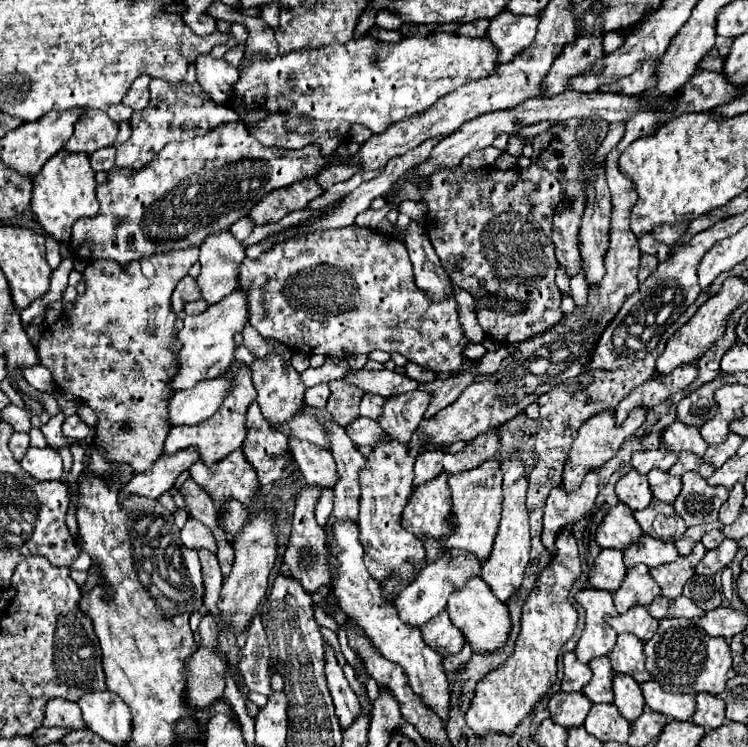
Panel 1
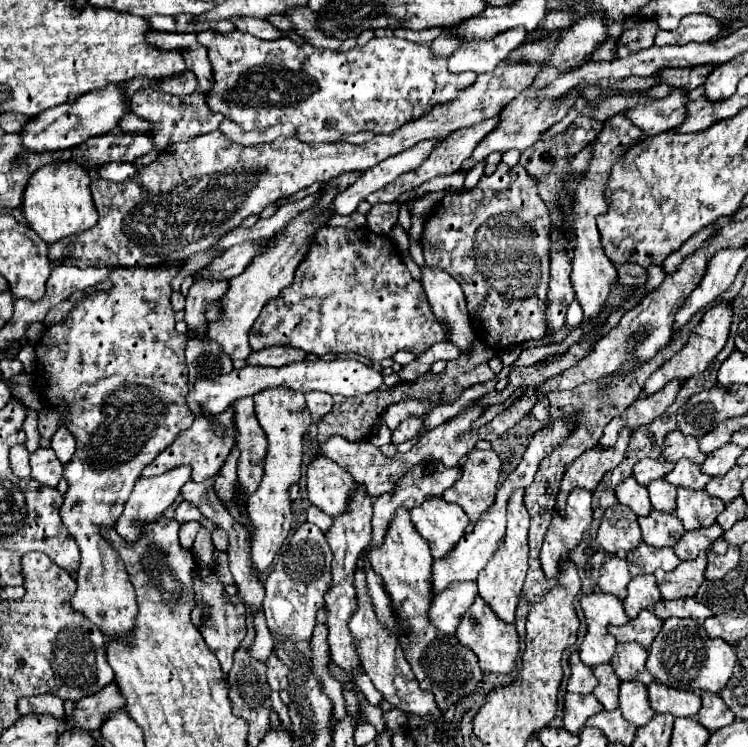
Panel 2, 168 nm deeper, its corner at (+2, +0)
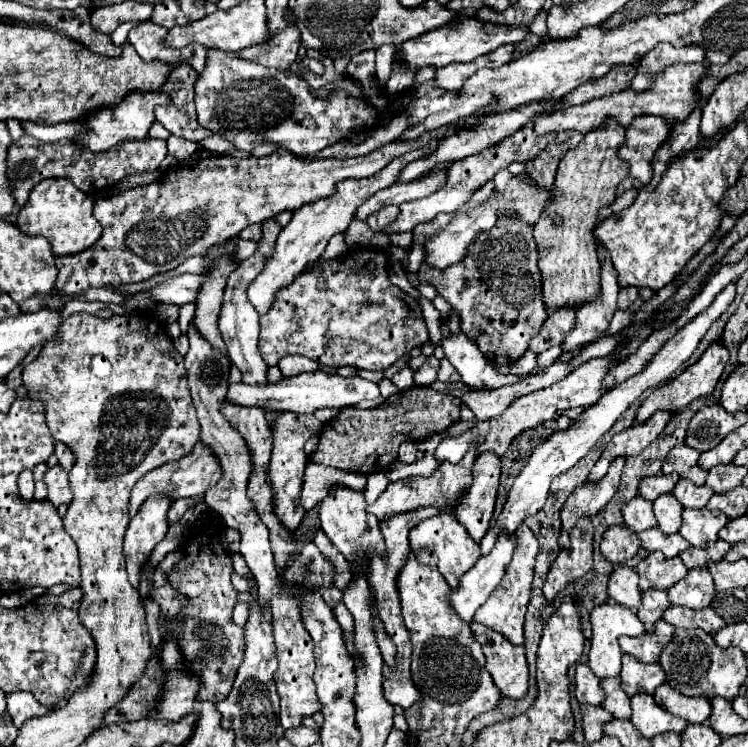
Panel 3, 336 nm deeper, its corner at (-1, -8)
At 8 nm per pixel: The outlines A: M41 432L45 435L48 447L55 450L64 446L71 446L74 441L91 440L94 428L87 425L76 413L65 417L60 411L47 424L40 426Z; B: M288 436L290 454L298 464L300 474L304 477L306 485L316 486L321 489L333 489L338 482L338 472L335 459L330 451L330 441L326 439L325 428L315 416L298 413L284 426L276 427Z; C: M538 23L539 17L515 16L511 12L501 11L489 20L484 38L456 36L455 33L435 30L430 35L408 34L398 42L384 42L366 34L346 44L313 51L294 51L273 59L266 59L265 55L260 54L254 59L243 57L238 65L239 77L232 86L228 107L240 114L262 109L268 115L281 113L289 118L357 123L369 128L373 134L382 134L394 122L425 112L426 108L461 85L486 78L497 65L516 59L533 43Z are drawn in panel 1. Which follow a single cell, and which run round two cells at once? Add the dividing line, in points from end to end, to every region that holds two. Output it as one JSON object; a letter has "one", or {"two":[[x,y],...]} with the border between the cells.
{"A":{"two":[[65,417],[61,423],[61,431],[73,441]]},"B":{"two":[[288,437],[298,437],[317,443],[329,451]]},"C":{"two":[[484,37],[497,51],[497,64]]}}

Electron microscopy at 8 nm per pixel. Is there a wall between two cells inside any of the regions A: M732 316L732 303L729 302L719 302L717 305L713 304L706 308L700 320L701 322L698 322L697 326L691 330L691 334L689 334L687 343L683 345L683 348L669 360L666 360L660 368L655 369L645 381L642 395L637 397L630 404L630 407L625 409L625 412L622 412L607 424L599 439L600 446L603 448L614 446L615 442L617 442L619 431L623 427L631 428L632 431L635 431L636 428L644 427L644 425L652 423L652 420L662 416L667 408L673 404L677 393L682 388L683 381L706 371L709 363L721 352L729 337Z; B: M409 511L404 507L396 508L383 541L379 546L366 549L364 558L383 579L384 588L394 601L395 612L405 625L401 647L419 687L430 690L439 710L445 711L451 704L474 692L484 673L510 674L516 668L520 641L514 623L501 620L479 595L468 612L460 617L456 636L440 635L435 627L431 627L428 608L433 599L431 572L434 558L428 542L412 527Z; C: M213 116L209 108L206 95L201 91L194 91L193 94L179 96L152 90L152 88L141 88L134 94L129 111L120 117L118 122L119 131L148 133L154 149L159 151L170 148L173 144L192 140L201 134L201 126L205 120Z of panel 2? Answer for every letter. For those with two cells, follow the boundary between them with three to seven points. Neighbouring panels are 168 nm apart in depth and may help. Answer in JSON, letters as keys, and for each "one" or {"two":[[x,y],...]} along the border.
{"A":{"two":[[682,382],[678,379],[671,379],[653,393],[642,395]]},"B":{"two":[[456,636],[456,639],[474,655],[483,673]]},"C":{"two":[[129,111],[145,119],[150,124],[148,132]]}}

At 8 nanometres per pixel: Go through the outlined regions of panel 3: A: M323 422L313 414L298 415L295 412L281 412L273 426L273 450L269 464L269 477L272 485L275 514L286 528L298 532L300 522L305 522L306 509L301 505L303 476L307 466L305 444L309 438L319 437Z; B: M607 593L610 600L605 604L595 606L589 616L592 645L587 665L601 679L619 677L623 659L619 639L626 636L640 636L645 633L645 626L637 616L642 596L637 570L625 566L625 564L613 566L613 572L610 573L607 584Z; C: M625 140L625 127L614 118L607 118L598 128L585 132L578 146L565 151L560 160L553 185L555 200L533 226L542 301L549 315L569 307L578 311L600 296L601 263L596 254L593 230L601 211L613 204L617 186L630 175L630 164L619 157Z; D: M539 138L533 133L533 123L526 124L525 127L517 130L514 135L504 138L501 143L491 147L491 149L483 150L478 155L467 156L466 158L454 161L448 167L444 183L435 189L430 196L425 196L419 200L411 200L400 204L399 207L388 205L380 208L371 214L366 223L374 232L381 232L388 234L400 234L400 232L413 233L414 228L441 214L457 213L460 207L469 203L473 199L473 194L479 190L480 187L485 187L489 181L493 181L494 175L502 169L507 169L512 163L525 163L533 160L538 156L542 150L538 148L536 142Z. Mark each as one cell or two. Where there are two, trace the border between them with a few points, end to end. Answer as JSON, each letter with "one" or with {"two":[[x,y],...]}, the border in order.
{"A":"one","B":{"two":[[610,600],[625,605],[636,613]]},"C":"one","D":{"two":[[399,207],[397,215],[383,230]]}}

